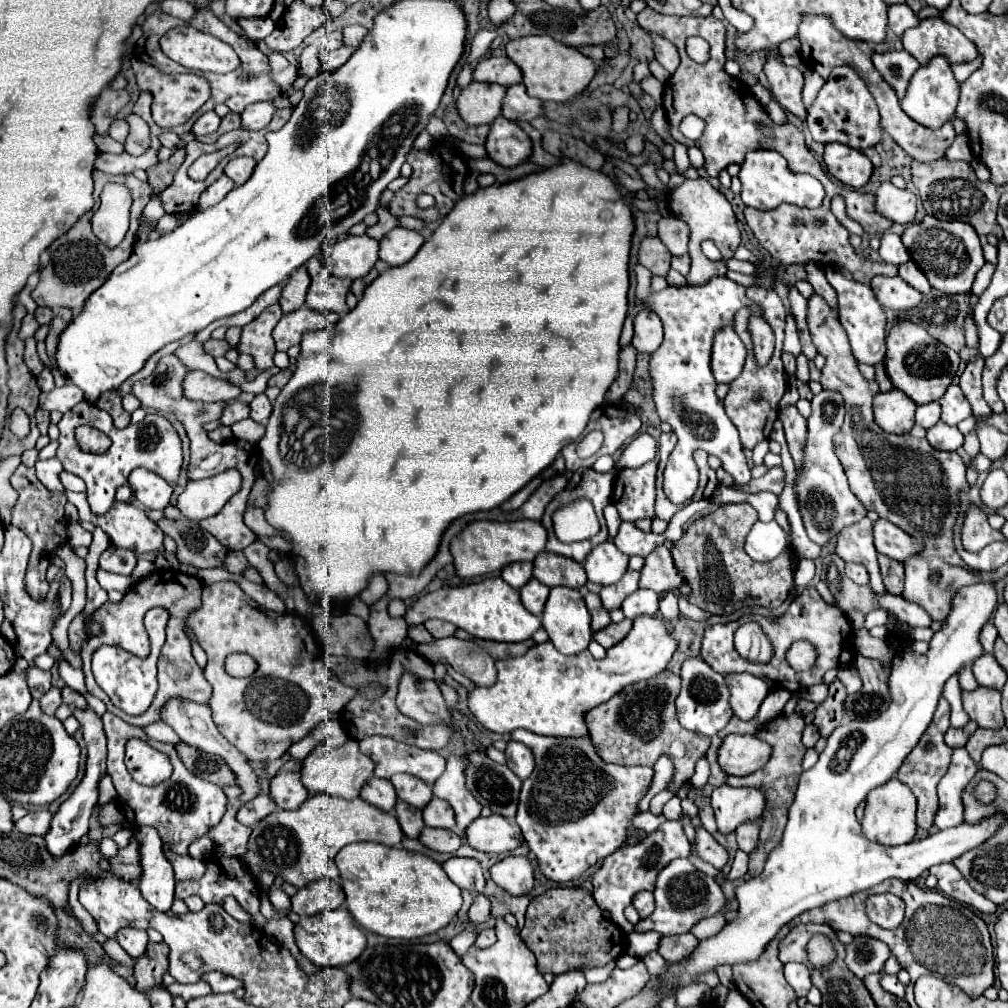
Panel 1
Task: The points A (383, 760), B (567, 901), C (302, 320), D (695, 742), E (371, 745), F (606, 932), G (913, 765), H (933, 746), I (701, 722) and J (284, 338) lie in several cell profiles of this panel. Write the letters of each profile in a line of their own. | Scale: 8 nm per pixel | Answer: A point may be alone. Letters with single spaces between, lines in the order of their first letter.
A E
B F
C J
D
G H
I

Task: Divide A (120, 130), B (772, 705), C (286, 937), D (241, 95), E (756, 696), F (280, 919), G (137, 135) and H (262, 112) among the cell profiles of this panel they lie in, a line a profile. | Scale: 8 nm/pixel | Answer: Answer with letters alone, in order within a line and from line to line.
A
B
C F
D
E
G
H

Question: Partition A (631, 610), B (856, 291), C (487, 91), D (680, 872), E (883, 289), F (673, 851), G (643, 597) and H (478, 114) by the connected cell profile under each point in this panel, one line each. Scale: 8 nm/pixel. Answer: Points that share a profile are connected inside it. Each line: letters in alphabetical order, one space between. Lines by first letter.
A G
B
C H
D
E
F

